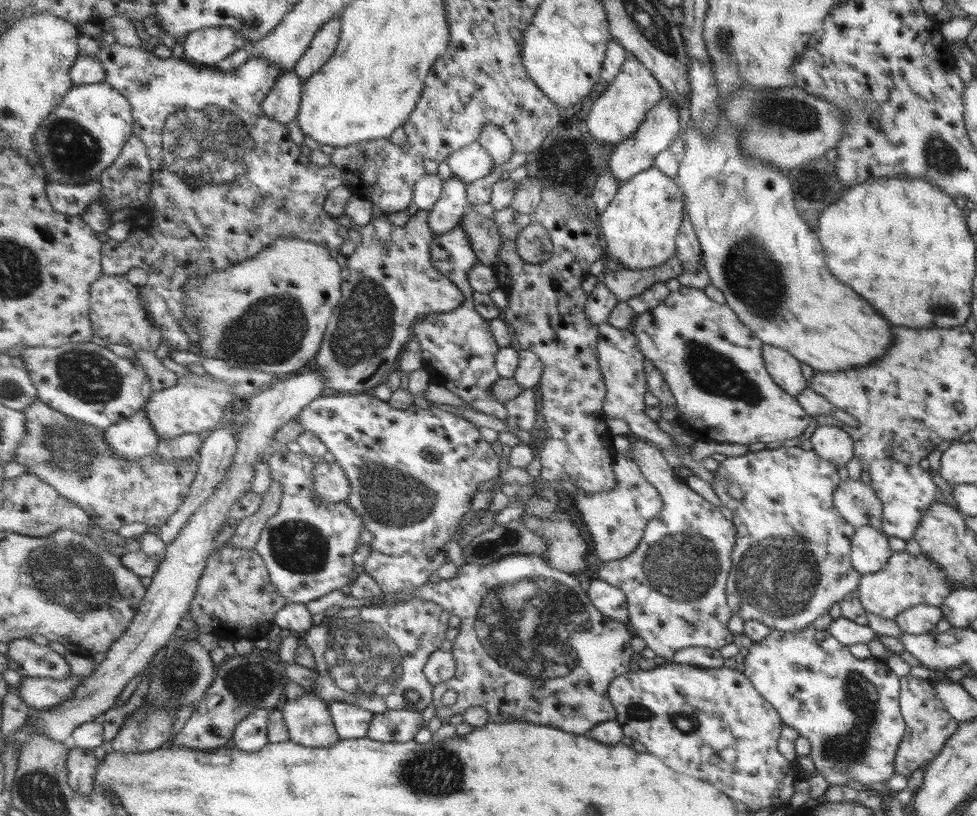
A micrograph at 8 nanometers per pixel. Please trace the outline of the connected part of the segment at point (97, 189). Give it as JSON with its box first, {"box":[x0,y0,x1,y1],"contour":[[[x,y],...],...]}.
{"box":[47,180,102,215],"contour":[[[99,180],[74,186],[49,181],[47,188],[47,196],[51,204],[57,211],[68,215],[83,214],[93,202],[97,202],[97,198],[102,194],[102,185]]]}

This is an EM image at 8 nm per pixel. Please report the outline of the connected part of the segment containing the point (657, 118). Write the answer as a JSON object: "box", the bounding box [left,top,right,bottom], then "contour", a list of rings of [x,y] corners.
{"box":[609,95,681,182],"contour":[[[666,95],[659,101],[650,112],[647,112],[646,120],[641,124],[639,130],[630,139],[619,143],[613,151],[609,169],[611,173],[617,175],[620,182],[628,182],[635,175],[654,166],[657,155],[666,151],[675,140],[680,136],[681,116],[679,116],[679,107],[673,97]]]}

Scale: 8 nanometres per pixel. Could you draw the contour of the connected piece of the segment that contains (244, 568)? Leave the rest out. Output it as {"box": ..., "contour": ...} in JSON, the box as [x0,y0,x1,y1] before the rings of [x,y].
{"box":[190,546,288,640],"contour":[[[219,546],[200,579],[197,597],[190,612],[197,627],[210,626],[210,635],[219,640],[261,640],[276,624],[275,615],[288,604],[274,586],[261,556],[248,548]]]}

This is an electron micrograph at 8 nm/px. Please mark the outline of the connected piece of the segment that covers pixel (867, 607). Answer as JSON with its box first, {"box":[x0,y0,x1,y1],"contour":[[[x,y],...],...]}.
{"box":[856,551,956,619],"contour":[[[891,551],[883,568],[860,576],[856,587],[857,599],[866,614],[873,613],[886,619],[894,619],[895,615],[910,607],[918,605],[939,607],[947,594],[956,589],[956,584],[947,578],[944,570],[923,554],[911,556],[906,551]]]}

